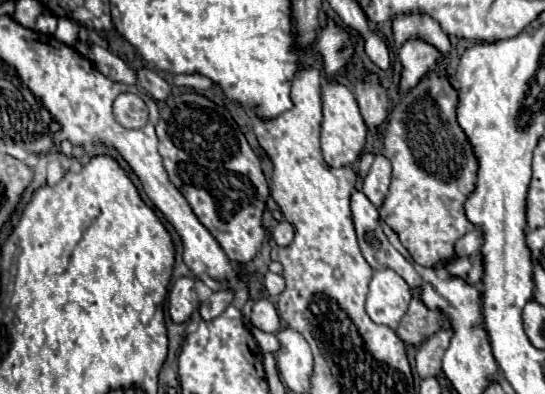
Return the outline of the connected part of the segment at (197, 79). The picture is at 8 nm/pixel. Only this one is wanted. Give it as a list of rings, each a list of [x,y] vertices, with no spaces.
[[[178,74],[178,76],[174,76],[174,84],[176,86],[192,86],[196,92],[210,88],[210,80],[204,78],[202,74]]]

